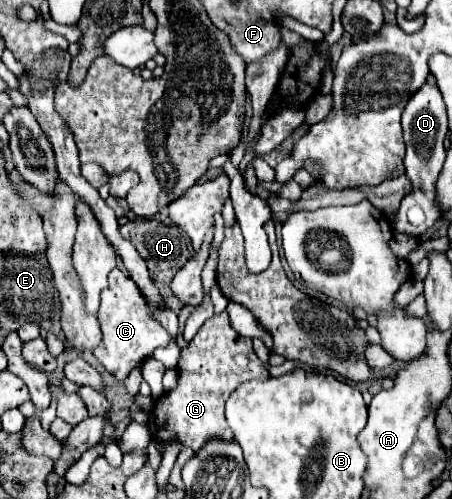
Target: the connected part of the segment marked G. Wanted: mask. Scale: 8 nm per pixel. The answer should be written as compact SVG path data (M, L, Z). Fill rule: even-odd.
M226 311L210 317L186 349L176 367L180 381L178 387L164 393L148 419L148 427L154 439L180 441L180 445L198 451L210 437L232 439L230 427L224 417L224 405L230 393L248 379L268 379L266 367L260 363L252 349L252 339L236 335L228 323Z

